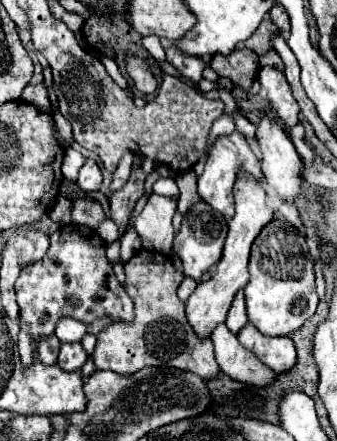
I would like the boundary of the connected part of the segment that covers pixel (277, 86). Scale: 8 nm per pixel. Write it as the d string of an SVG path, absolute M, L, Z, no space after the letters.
M262 67L258 73L258 81L260 81L270 105L278 111L280 119L288 127L294 127L298 123L300 107L298 107L292 91L290 91L290 85L284 77L284 71L272 69L272 67Z

